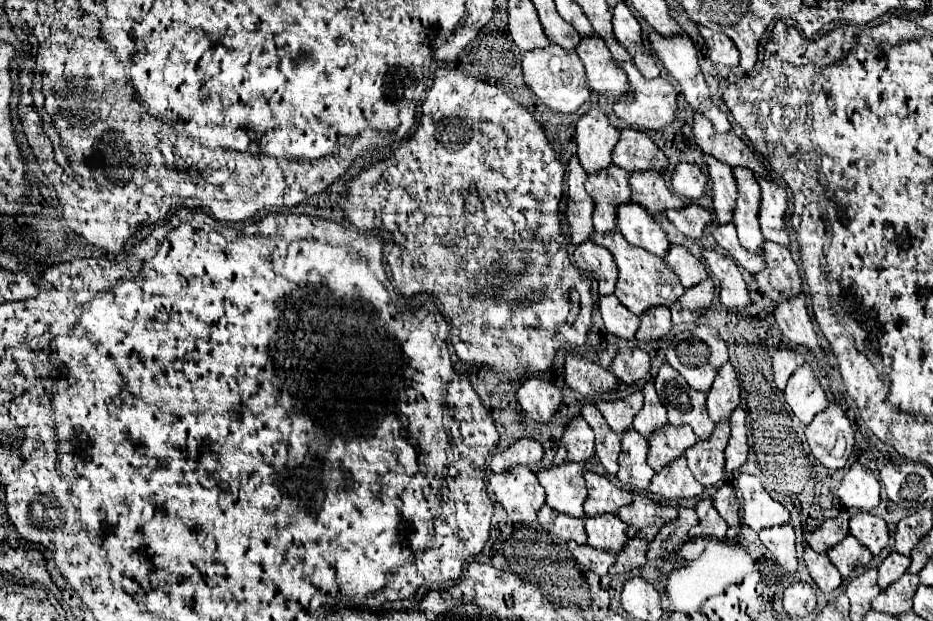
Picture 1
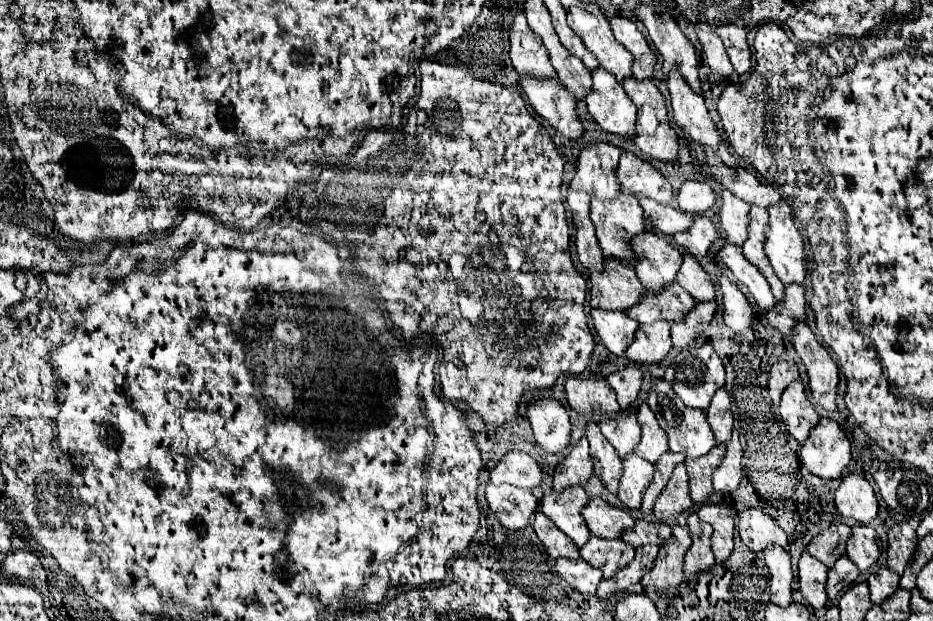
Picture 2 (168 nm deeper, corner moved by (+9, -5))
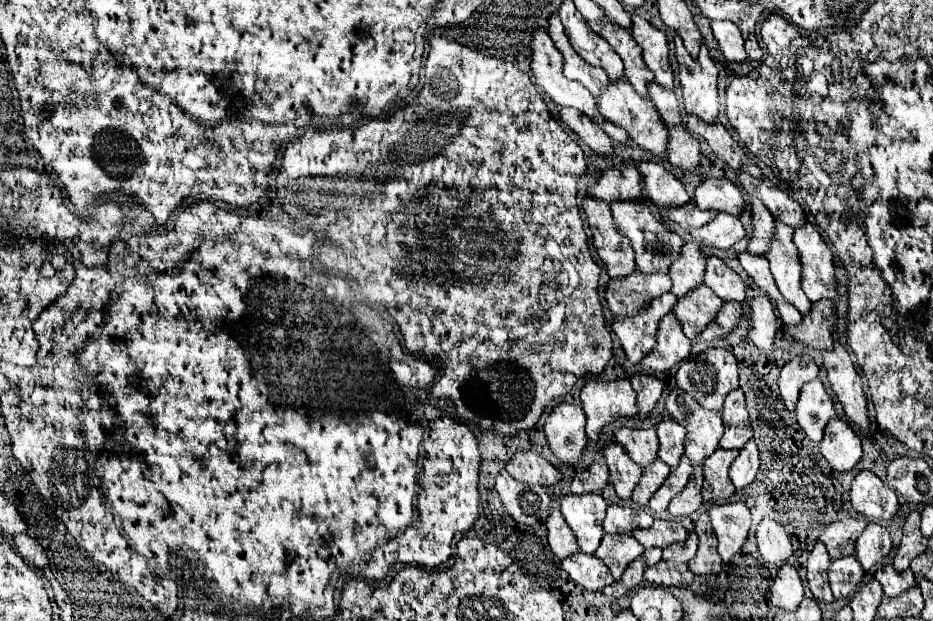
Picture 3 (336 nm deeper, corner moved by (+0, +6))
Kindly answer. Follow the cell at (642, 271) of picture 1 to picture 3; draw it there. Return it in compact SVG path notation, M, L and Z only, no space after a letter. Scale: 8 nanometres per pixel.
M705 285L701 289L695 289L691 295L681 297L677 305L673 307L673 313L683 323L683 333L691 343L697 343L701 331L717 313L721 311L723 301Z

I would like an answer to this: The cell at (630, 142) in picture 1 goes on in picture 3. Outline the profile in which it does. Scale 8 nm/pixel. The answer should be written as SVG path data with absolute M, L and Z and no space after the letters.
M651 161L641 163L639 171L643 175L643 191L647 191L647 197L659 209L661 207L681 207L689 203L689 195L683 183L659 163L651 163Z

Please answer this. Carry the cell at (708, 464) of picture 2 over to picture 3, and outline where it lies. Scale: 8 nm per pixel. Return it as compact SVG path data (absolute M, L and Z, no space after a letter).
M717 449L711 457L703 461L703 499L713 501L713 499L729 499L735 493L735 487L729 479L729 467L733 459L739 455L739 451L725 451Z

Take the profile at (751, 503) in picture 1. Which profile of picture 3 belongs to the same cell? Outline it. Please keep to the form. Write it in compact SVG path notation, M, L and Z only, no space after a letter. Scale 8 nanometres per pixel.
M763 519L757 527L757 545L763 557L775 561L779 557L791 557L793 547L787 537L787 531L773 519Z

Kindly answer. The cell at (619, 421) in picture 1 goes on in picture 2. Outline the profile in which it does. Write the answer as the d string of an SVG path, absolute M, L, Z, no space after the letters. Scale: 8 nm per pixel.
M634 412L620 414L616 418L610 418L606 422L598 424L604 438L618 450L620 456L626 456L634 450L634 446L640 442L640 426L636 422Z

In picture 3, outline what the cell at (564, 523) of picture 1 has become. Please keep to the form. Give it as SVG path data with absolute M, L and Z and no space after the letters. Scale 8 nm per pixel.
M553 511L547 519L547 531L549 531L549 547L553 551L555 557L565 559L573 553L579 551L577 539L573 537L573 531L569 529L569 525L565 525L565 519L561 517L559 511Z

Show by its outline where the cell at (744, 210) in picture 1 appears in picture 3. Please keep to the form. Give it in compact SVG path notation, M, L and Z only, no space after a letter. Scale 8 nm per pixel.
M777 223L767 259L781 295L801 313L807 313L811 309L811 301L801 289L801 259L793 245L793 227Z

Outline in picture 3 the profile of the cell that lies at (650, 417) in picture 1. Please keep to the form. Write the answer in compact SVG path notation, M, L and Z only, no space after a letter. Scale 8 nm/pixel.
M663 413L657 425L657 435L659 435L659 459L667 463L671 469L675 469L683 455L685 427L681 427L667 413Z

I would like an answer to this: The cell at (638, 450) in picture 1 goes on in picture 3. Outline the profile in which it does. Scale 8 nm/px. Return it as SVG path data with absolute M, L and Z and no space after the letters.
M659 459L655 463L651 463L645 471L643 471L643 477L639 481L639 485L635 487L633 491L633 501L639 503L639 505L647 505L649 499L653 497L653 493L663 485L663 481L669 477L671 469L669 465L661 463Z

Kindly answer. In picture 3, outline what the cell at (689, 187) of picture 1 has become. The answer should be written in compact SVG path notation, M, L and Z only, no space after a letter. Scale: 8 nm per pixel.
M707 179L695 191L695 203L703 211L723 211L741 215L747 207L741 191L729 179Z

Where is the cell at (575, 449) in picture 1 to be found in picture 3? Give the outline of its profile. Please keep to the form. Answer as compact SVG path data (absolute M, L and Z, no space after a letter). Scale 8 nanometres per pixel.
M599 453L595 463L591 463L589 469L575 473L575 477L571 481L571 493L575 493L575 495L601 493L607 483L609 483L609 469L605 465L603 455Z

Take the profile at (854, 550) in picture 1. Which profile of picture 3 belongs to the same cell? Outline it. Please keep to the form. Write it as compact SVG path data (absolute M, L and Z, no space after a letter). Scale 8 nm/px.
M849 555L849 557L833 559L827 569L827 575L829 575L833 597L847 599L855 593L855 589L861 583L865 573L863 573L859 561L855 559L855 555Z

